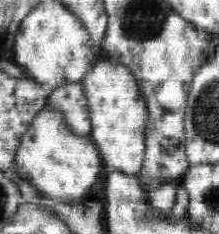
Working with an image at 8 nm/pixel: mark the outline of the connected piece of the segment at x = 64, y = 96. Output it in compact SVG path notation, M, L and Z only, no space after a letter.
M82 82L57 87L47 98L46 106L64 112L66 124L78 136L90 134L90 112L86 107L86 94Z

